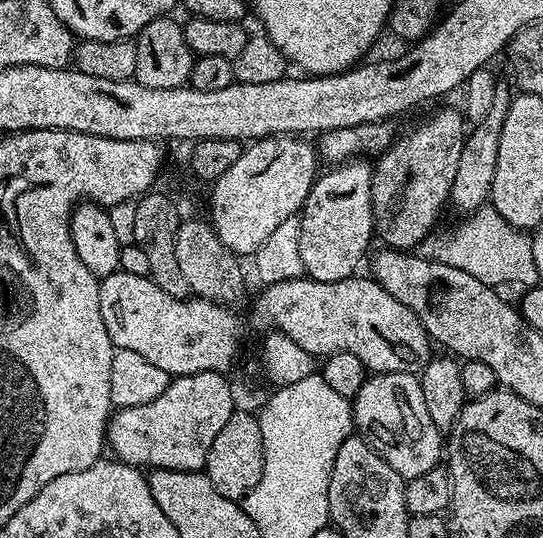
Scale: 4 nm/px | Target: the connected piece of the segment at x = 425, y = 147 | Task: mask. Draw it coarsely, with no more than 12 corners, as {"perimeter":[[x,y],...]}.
{"perimeter":[[445,107],[372,164],[373,229],[417,249],[459,169],[464,114]]}

